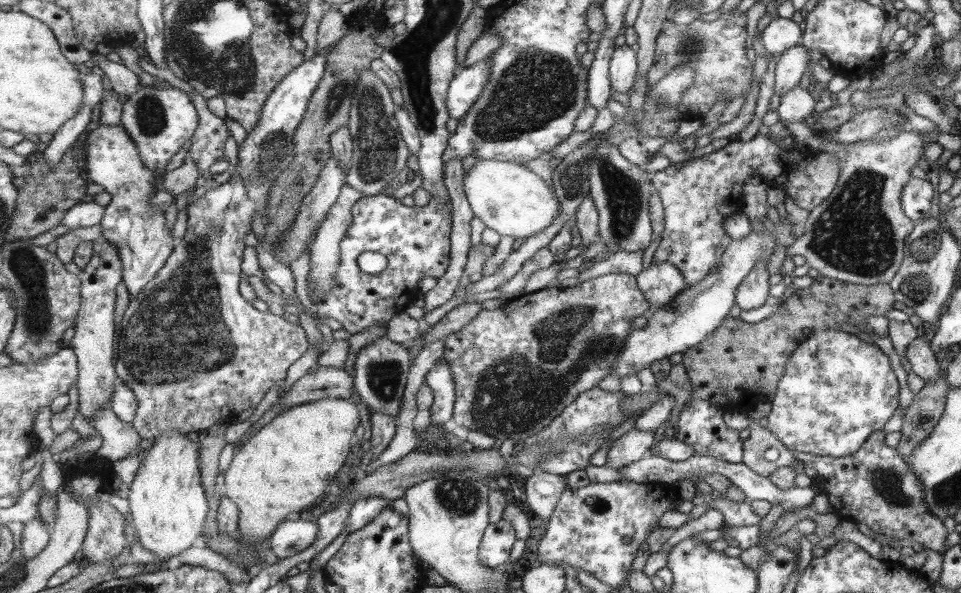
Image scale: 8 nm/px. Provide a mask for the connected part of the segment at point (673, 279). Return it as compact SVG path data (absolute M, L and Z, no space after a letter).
M668 261L652 263L635 278L640 290L658 307L670 302L687 285L684 275Z

